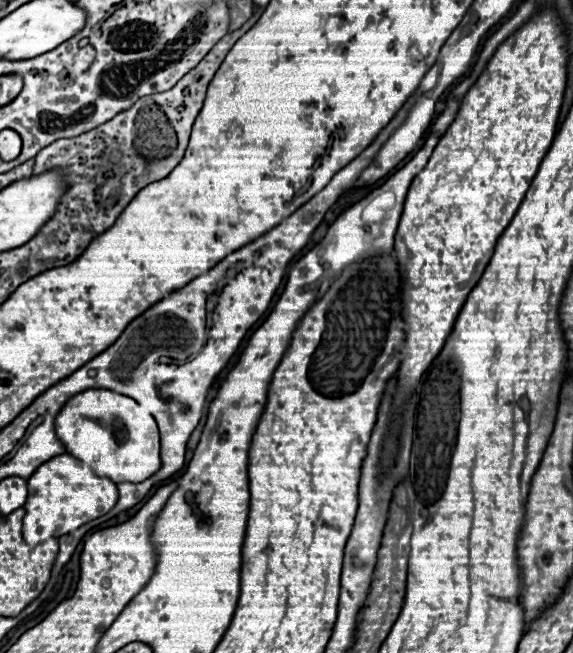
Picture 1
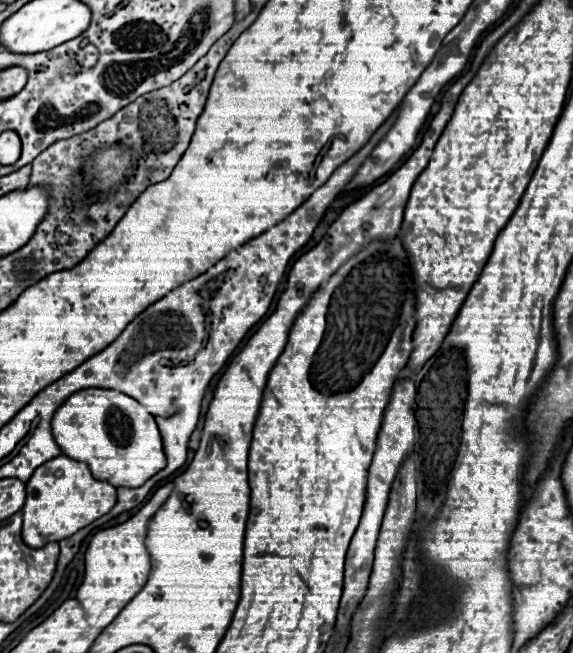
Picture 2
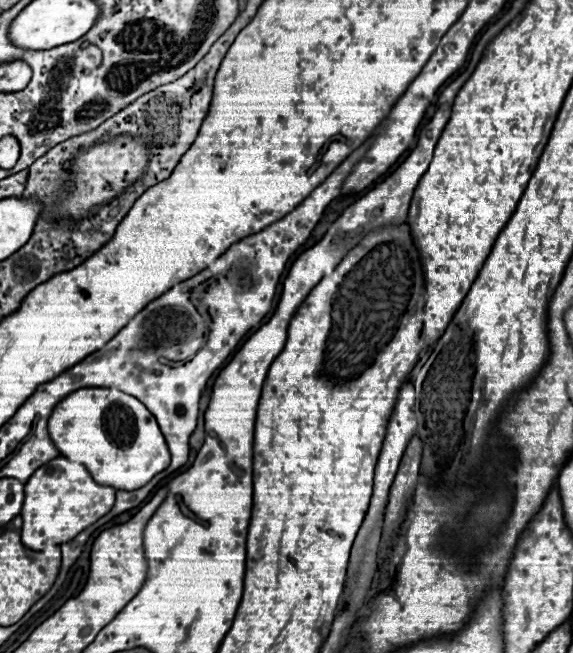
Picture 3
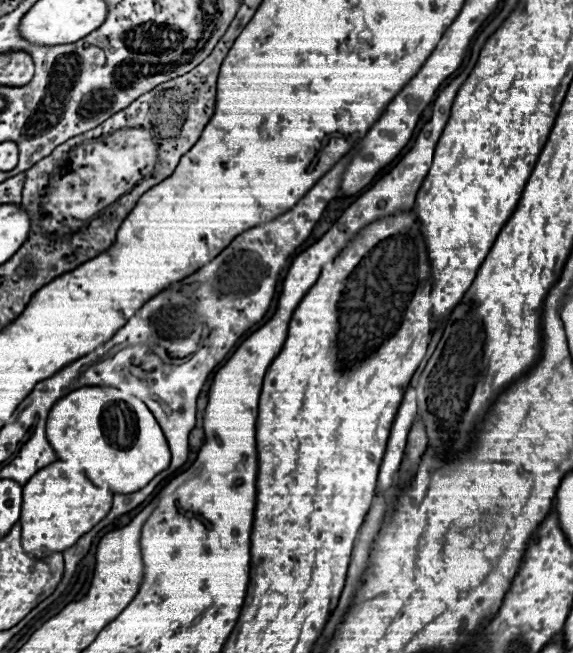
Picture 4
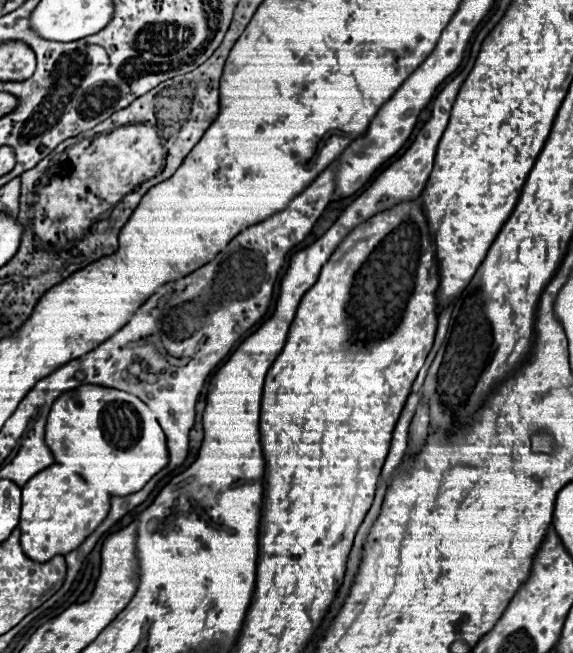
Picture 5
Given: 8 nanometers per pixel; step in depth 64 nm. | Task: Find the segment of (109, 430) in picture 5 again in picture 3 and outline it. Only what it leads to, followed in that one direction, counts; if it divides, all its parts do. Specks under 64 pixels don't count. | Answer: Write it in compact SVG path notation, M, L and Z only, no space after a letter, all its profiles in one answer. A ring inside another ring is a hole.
M80 388L72 392L54 408L48 430L60 454L82 462L98 484L112 484L116 490L142 488L170 464L170 452L156 418L140 400L116 388Z

